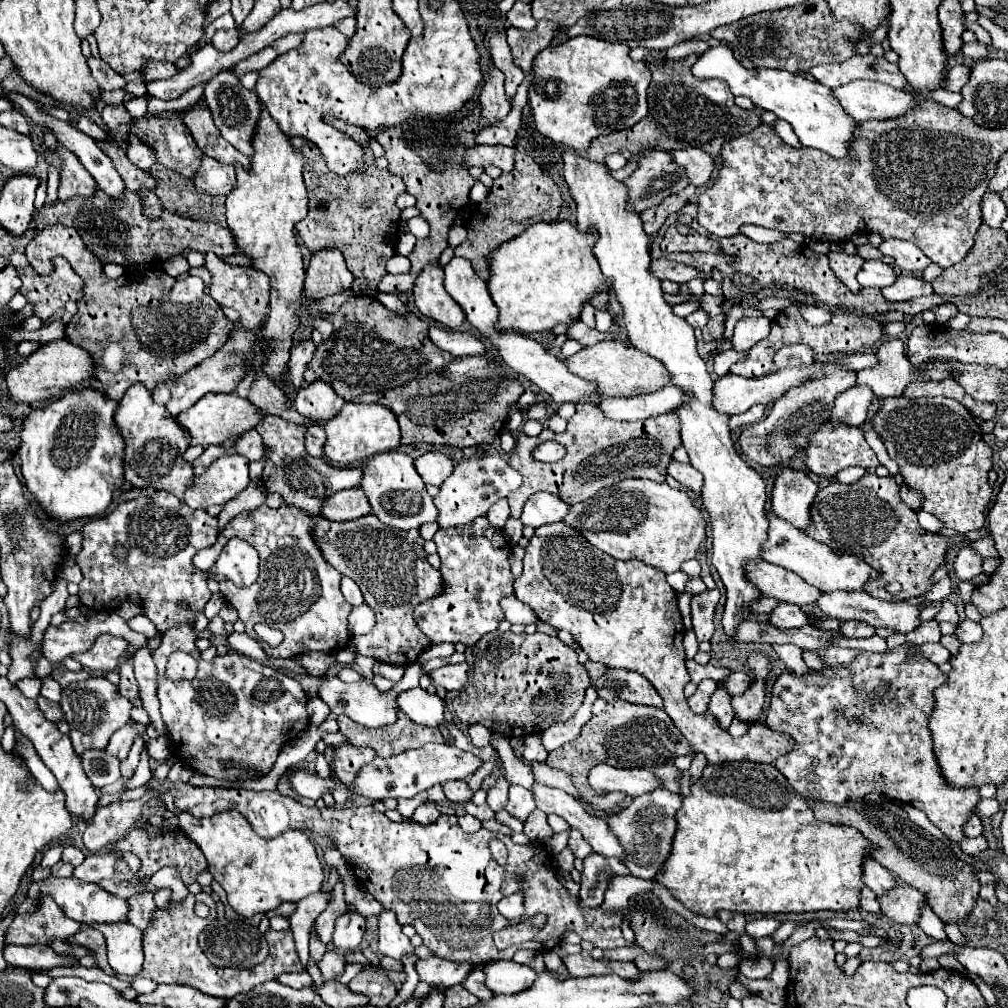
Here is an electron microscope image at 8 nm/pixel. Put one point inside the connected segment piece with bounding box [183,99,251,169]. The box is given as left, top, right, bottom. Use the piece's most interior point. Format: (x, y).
(198, 119)

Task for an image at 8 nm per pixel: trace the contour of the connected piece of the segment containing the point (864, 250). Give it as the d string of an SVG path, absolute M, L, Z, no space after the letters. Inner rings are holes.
M871 243L857 247L857 254L864 260L880 260L889 265L894 264L894 260L891 257L883 255L879 249L874 247Z

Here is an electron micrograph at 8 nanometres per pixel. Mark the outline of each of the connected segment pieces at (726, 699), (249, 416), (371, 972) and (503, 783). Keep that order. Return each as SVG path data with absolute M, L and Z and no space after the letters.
M719 687L713 695L711 695L711 703L709 703L709 713L713 713L717 717L717 721L721 723L723 729L727 729L731 725L731 719L735 717L733 707L731 707L731 695Z
M209 393L205 397L201 397L191 409L183 411L177 415L177 421L181 427L185 427L191 433L191 445L221 445L229 439L237 439L239 435L243 435L247 429L253 429L255 425L259 425L259 421L263 419L263 411L257 409L253 403L249 403L247 399L239 397L237 393Z
M369 947L363 949L363 955L367 959L371 959L373 967L361 969L361 973L349 983L349 989L369 997L369 1003L375 1007L387 1007L391 1003L391 999L397 995L395 985L389 983L385 973L379 973L376 970L377 964L380 962L377 955Z
M499 777L497 783L489 789L487 805L489 805L493 811L505 809L505 805L507 805L507 789L509 789L509 781L507 781L505 777Z

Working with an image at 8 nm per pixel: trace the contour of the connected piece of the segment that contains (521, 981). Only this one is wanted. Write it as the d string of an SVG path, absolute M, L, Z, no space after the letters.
M513 959L507 961L491 961L483 967L485 985L495 995L515 995L529 989L537 977L537 973L527 967L519 965Z

